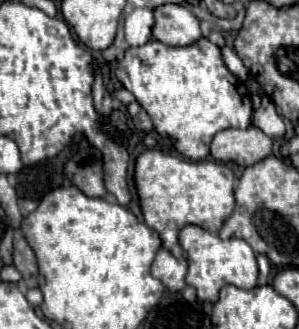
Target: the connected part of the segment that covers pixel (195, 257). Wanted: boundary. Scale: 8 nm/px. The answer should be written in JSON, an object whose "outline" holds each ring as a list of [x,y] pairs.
{"outline":[[[185,225],[179,233],[179,243],[187,251],[189,271],[187,271],[187,285],[197,289],[197,297],[201,301],[215,303],[219,299],[219,289],[223,285],[235,285],[239,289],[253,289],[257,285],[257,261],[253,249],[237,237],[221,239],[217,233],[205,231],[197,225]]]}

